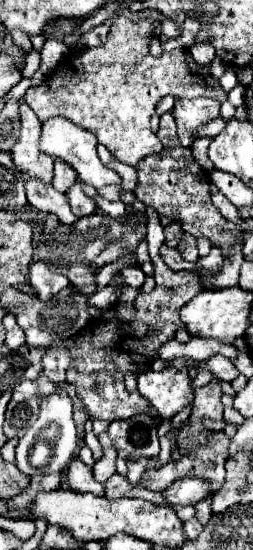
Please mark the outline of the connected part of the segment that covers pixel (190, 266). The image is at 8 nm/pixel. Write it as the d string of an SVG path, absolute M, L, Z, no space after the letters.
M163 244L163 248L161 248L159 254L163 256L163 260L167 262L167 266L169 266L171 270L187 270L187 272L195 272L197 276L203 274L203 272L199 272L199 268L197 268L195 262L183 260L183 256L179 254L179 250L175 250L175 248L167 248L167 246Z

